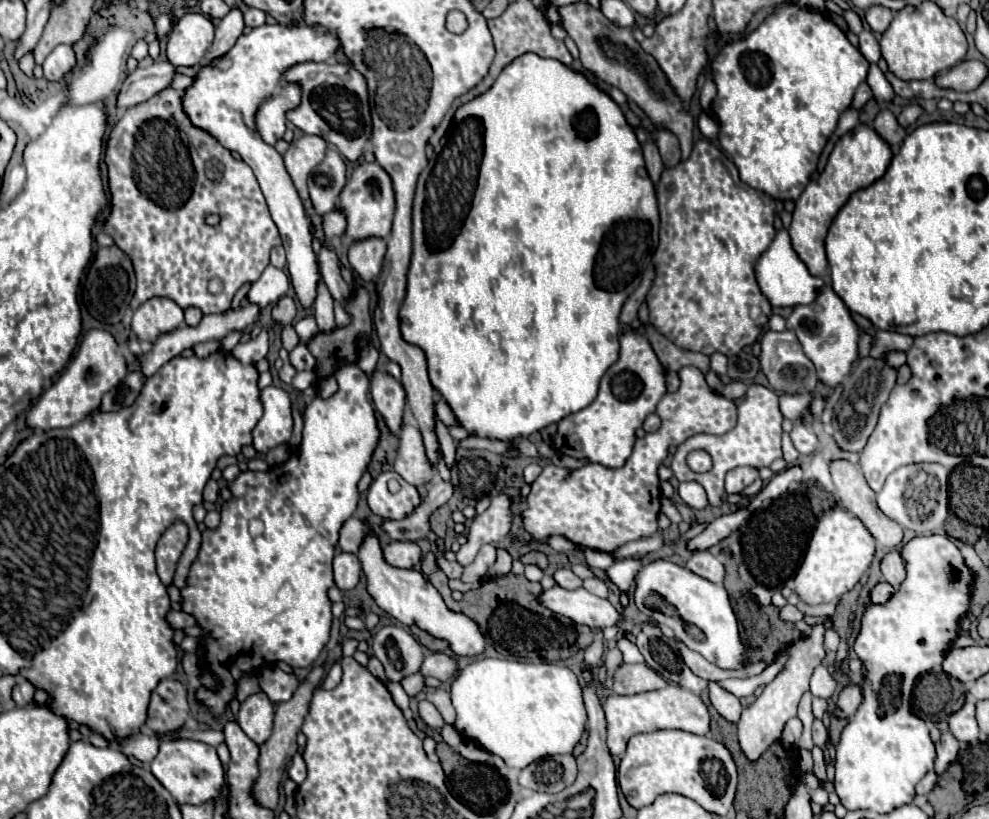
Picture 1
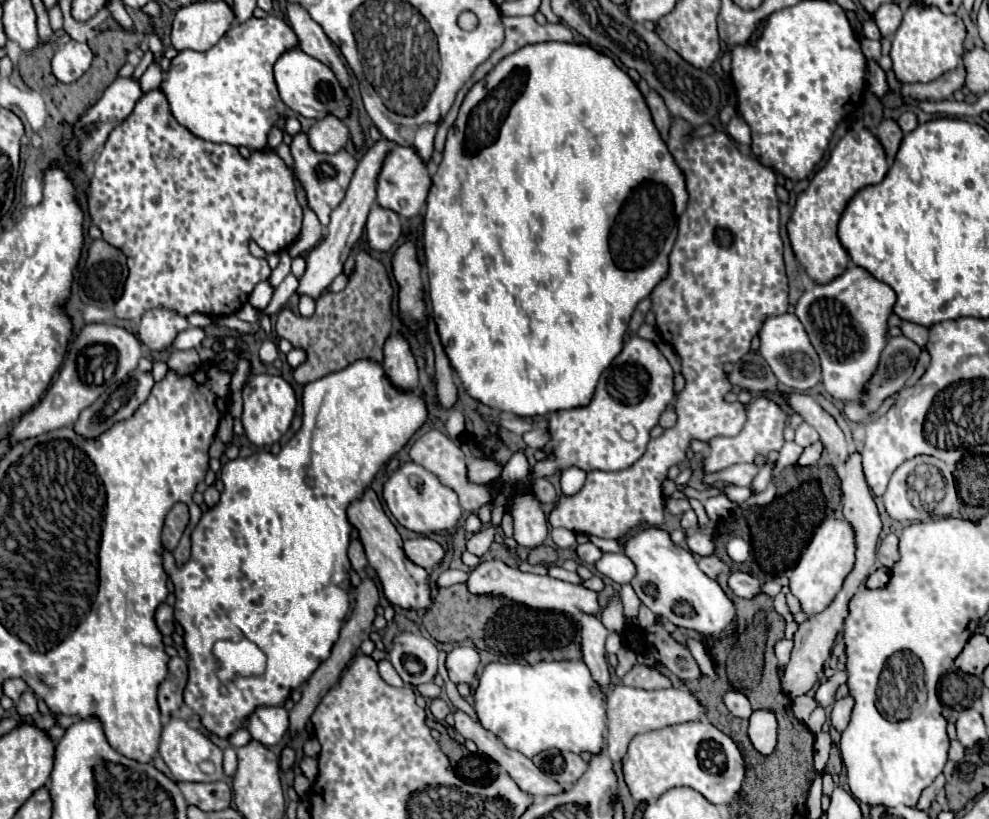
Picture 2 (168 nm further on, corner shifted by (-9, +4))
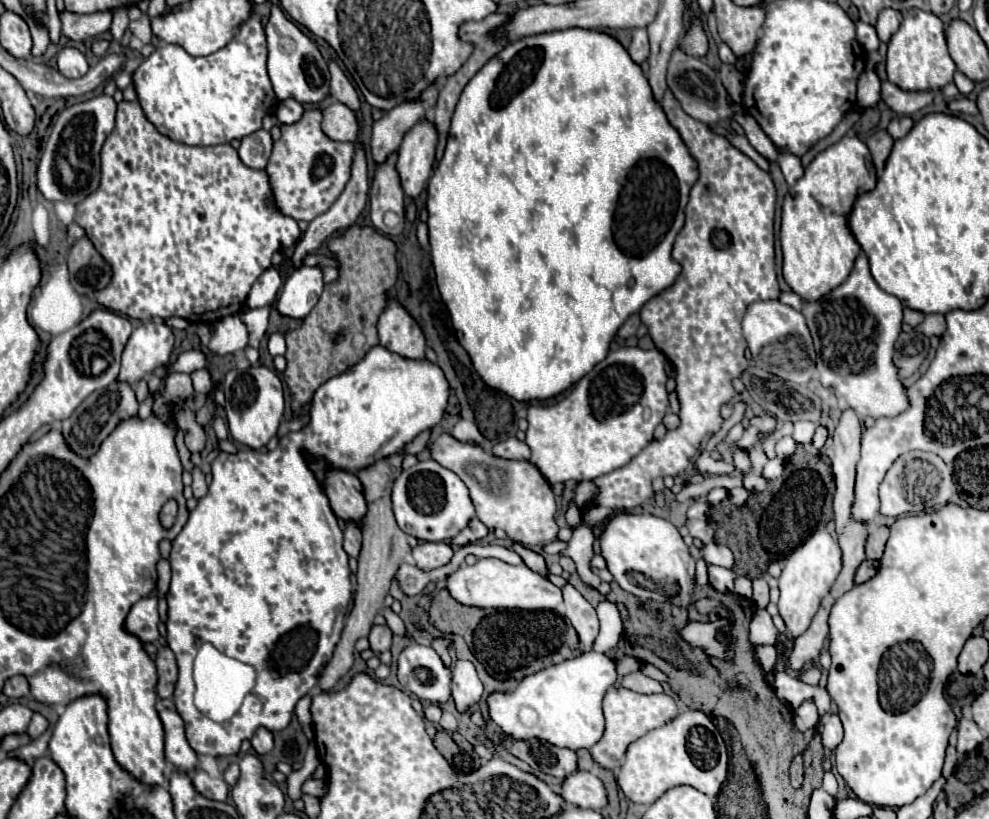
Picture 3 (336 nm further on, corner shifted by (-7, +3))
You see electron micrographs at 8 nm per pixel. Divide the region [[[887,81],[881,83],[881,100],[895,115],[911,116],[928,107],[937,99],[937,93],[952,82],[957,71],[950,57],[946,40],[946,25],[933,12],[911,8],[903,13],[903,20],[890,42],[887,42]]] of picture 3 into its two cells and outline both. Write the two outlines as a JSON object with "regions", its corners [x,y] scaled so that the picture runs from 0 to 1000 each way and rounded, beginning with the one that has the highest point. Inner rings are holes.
{"regions":[[[[921,10],[913,16],[913,24],[900,51],[897,51],[896,67],[897,99],[912,110],[950,110],[963,100],[968,87],[965,73],[961,70],[957,49],[957,31],[943,15]]],[[[899,99],[891,100],[891,122],[898,128],[905,140],[921,142],[938,131],[947,121],[947,112],[943,110],[912,110]]]]}

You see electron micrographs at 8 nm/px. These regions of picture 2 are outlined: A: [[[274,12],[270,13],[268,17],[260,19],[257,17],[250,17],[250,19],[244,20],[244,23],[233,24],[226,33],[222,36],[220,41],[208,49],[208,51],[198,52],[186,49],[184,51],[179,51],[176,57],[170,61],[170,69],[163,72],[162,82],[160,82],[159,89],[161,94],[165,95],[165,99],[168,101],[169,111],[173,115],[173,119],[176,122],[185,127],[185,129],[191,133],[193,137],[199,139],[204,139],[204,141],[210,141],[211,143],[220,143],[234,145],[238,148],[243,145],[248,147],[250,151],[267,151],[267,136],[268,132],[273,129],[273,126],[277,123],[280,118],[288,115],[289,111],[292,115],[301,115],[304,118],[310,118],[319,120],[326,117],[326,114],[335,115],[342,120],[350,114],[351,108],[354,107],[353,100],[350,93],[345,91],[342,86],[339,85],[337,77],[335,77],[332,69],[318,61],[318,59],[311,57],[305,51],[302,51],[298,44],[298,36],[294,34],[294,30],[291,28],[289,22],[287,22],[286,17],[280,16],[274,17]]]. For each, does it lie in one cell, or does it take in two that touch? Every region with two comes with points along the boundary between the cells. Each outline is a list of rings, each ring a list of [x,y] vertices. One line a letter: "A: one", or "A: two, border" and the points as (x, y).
A: two, border (298, 46), (289, 47), (272, 64), (272, 74), (277, 93), (288, 111)

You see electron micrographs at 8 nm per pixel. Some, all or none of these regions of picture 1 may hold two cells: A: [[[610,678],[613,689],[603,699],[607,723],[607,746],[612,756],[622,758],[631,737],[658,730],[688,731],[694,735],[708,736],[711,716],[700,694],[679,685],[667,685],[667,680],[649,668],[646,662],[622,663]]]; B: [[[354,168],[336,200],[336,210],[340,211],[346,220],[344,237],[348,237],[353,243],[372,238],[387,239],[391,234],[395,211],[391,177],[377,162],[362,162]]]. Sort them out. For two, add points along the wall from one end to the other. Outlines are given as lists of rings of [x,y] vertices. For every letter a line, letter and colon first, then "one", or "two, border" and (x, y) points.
A: two, border (666, 686), (627, 695), (610, 692)
B: one

